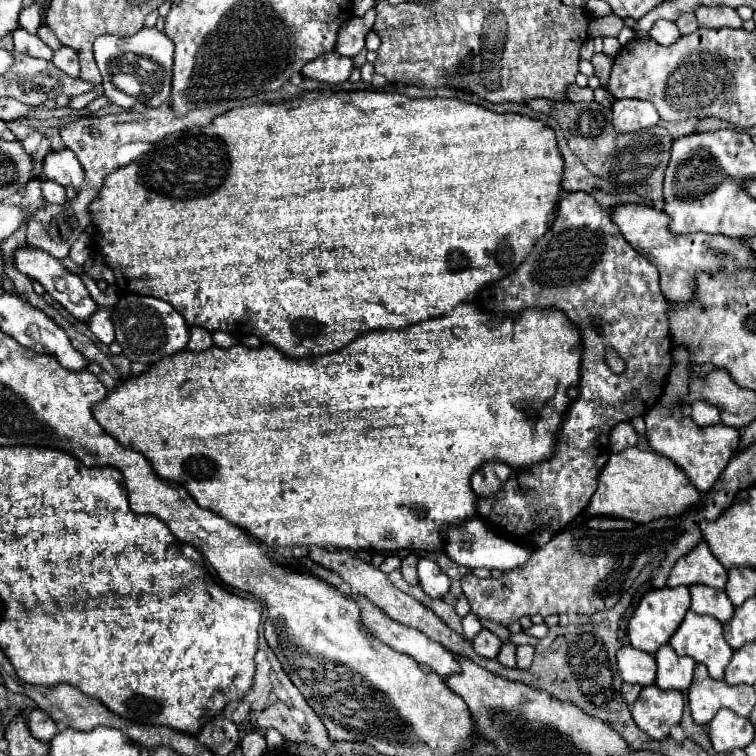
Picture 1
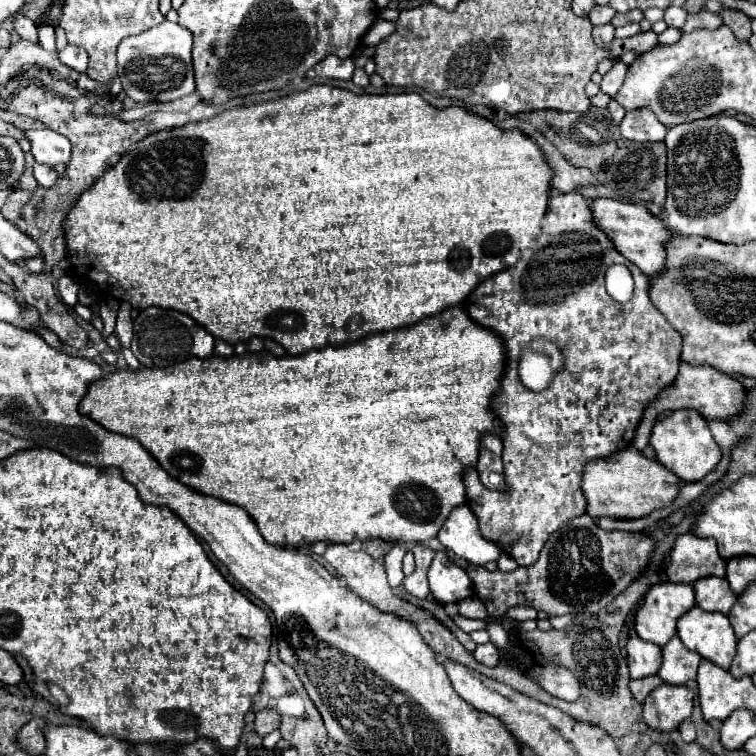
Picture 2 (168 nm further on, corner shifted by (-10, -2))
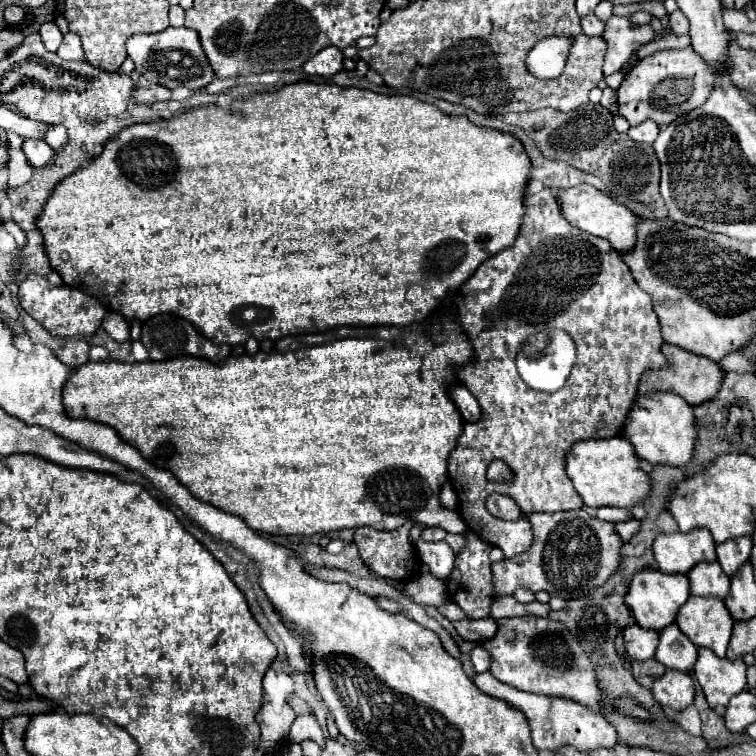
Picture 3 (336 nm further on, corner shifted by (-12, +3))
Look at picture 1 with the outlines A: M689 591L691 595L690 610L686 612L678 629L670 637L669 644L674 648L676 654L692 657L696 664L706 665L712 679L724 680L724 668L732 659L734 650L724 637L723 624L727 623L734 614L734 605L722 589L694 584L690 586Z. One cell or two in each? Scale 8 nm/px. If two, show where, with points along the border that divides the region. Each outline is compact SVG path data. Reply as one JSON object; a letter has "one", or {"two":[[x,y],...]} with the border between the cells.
{"A":{"two":[[690,610],[702,615],[711,614],[723,623]]}}

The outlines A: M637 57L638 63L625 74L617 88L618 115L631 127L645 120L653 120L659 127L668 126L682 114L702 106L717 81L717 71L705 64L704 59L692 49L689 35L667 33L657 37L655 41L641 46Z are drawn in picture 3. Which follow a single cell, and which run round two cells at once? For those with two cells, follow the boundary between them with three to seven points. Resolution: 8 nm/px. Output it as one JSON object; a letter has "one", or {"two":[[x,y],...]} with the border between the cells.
{"A":{"two":[[689,45],[677,49],[659,49],[639,59]]}}

